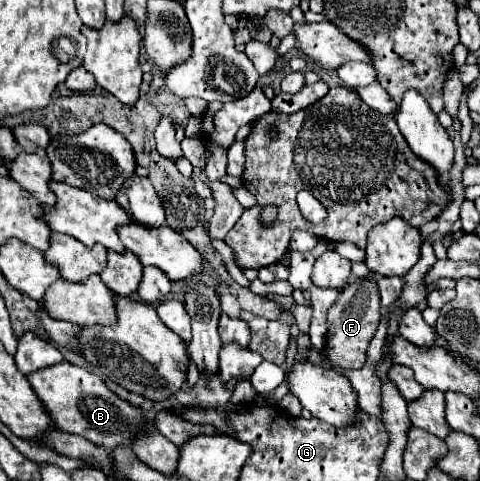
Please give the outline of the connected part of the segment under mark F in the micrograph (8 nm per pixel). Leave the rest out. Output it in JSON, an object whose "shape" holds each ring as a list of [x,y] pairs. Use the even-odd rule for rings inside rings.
{"shape":[[[373,276],[351,282],[343,288],[337,302],[331,306],[327,324],[329,324],[329,342],[325,356],[331,360],[333,368],[361,368],[365,362],[365,352],[371,338],[377,332],[381,318],[381,300],[379,288]]]}

